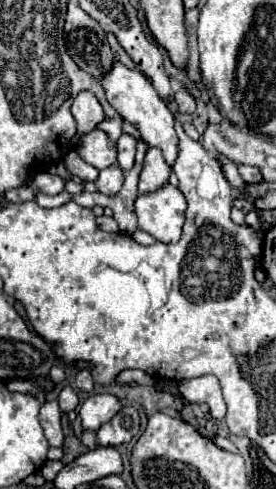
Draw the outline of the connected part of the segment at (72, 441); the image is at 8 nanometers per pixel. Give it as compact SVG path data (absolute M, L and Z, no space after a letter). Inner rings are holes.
M64 414L64 432L66 432L66 442L64 442L64 458L62 458L62 462L64 462L64 464L70 464L76 456L84 454L88 448L86 448L86 446L82 444L82 440L74 434L74 430L72 430L72 426L70 426L68 418L66 418L66 414Z

